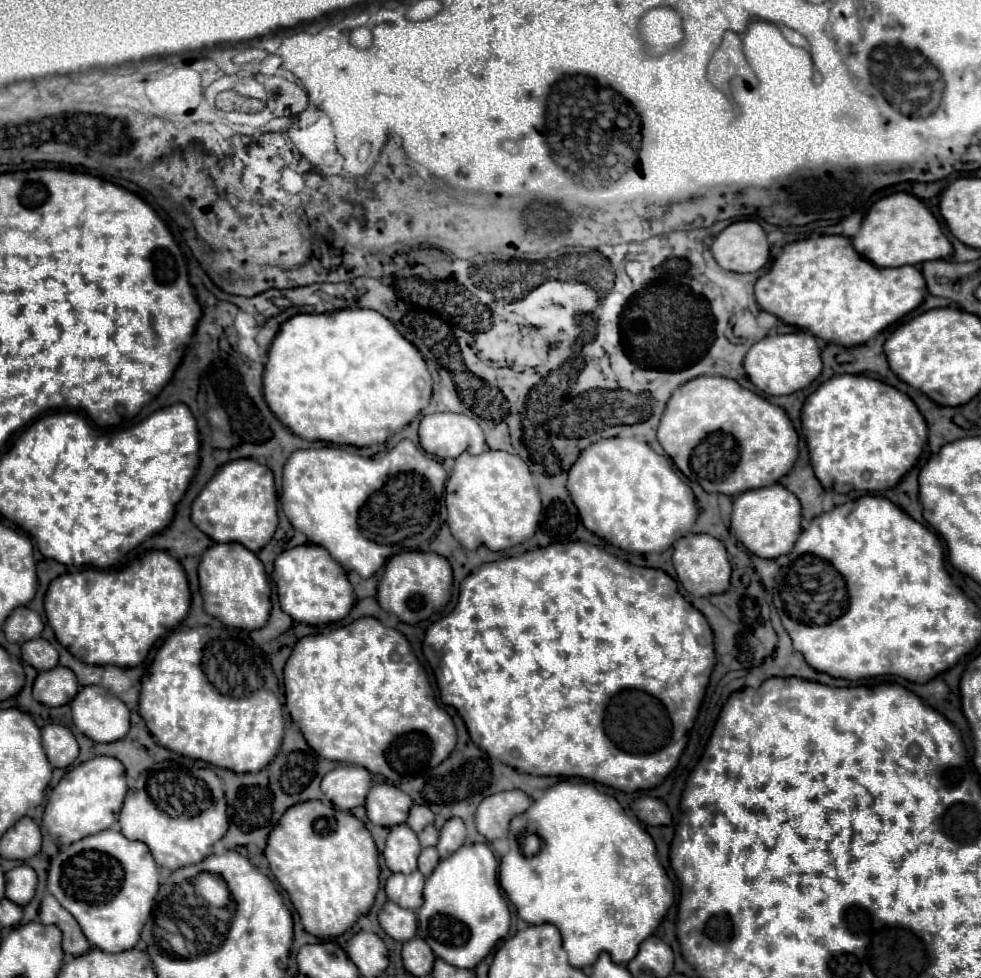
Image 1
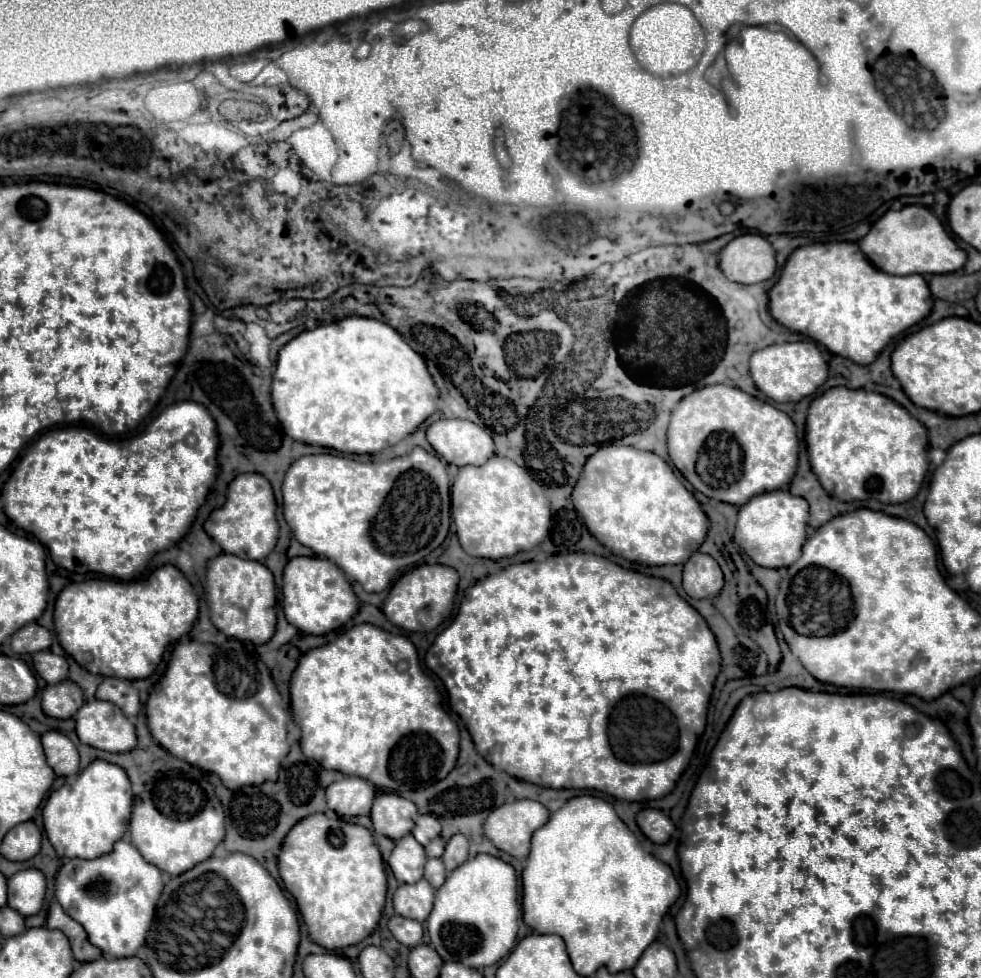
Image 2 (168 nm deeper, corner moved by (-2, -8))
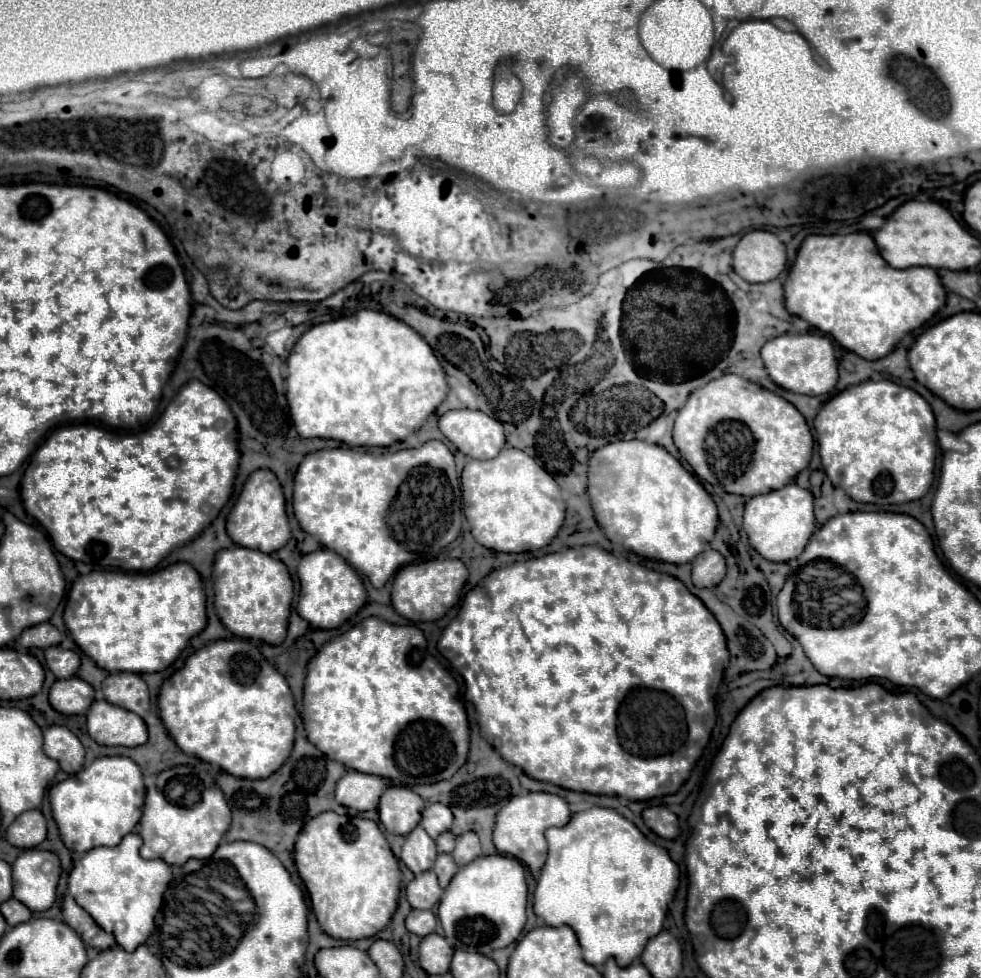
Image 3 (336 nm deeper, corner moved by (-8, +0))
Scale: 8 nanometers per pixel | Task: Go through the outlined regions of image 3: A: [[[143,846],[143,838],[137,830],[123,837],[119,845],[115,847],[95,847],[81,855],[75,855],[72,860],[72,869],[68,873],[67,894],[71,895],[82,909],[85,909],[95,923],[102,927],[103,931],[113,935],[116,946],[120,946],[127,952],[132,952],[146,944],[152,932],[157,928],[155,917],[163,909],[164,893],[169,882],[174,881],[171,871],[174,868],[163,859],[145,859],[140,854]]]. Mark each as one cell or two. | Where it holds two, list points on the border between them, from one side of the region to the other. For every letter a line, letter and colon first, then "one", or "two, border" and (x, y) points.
A: one

